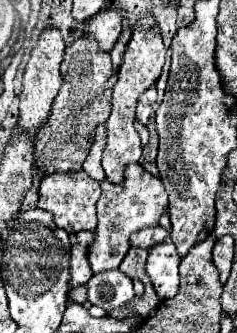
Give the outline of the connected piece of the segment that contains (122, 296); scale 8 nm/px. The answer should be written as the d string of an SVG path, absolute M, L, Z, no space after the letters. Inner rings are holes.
M118 268L94 274L86 282L86 288L88 288L88 302L102 306L106 312L120 308L134 298L132 280Z

